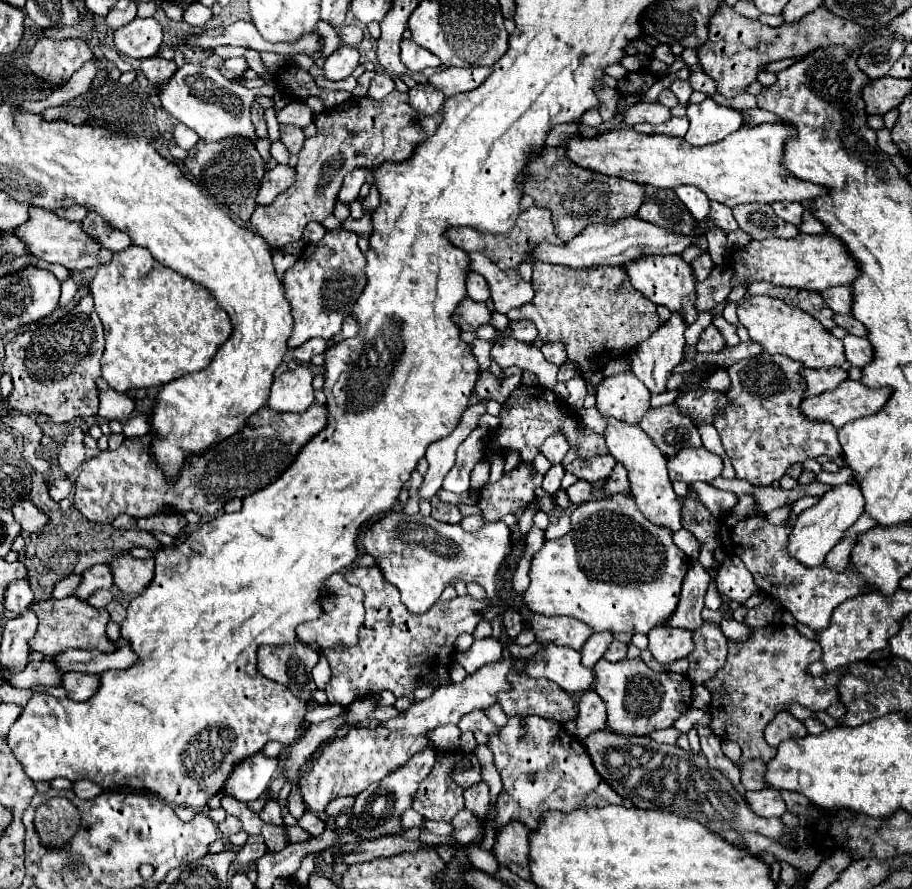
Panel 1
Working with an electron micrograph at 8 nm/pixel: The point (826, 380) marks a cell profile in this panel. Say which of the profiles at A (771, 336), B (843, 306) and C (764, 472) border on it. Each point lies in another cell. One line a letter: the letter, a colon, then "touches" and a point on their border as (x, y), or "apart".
A: touches (821, 368)
B: apart
C: touches (803, 382)

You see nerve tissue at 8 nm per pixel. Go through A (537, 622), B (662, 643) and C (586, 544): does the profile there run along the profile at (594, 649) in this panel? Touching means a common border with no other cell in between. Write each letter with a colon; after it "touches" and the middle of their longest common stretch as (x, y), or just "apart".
A: touches (586, 640)
B: apart
C: touches (605, 630)

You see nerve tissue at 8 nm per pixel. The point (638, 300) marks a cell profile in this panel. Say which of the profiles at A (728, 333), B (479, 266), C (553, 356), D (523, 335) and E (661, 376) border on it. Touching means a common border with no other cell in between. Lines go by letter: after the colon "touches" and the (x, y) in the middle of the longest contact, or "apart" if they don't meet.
A: apart
B: touches (526, 302)
C: touches (562, 343)
D: touches (530, 321)
E: touches (643, 340)

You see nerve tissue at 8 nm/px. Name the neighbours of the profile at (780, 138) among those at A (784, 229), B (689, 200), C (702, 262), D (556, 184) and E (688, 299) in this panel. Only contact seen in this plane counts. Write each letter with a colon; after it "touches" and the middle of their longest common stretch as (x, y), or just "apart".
A: touches (751, 203)
B: touches (697, 188)
C: apart
D: touches (600, 172)
E: apart

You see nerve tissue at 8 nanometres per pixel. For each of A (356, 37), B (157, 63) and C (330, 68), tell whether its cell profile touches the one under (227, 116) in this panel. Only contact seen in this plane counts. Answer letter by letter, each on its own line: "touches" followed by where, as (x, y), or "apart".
A: apart
B: touches (167, 79)
C: apart

